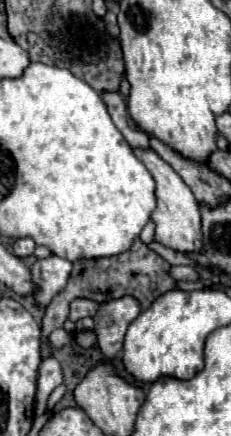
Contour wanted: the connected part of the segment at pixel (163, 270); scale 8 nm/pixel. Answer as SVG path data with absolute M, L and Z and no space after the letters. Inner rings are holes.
M140 239L134 241L132 249L116 255L116 257L106 257L106 259L96 259L96 261L76 261L72 275L68 279L68 285L52 299L52 303L48 305L46 313L44 313L44 327L42 327L42 357L48 357L48 343L46 337L50 335L52 329L62 327L62 323L68 319L68 311L70 311L70 303L74 299L92 299L92 301L112 301L112 299L120 299L124 295L132 295L140 301L142 309L148 309L160 295L178 289L176 287L176 279L170 275L170 263L166 259L162 259L156 251L152 251L148 245L144 245Z

